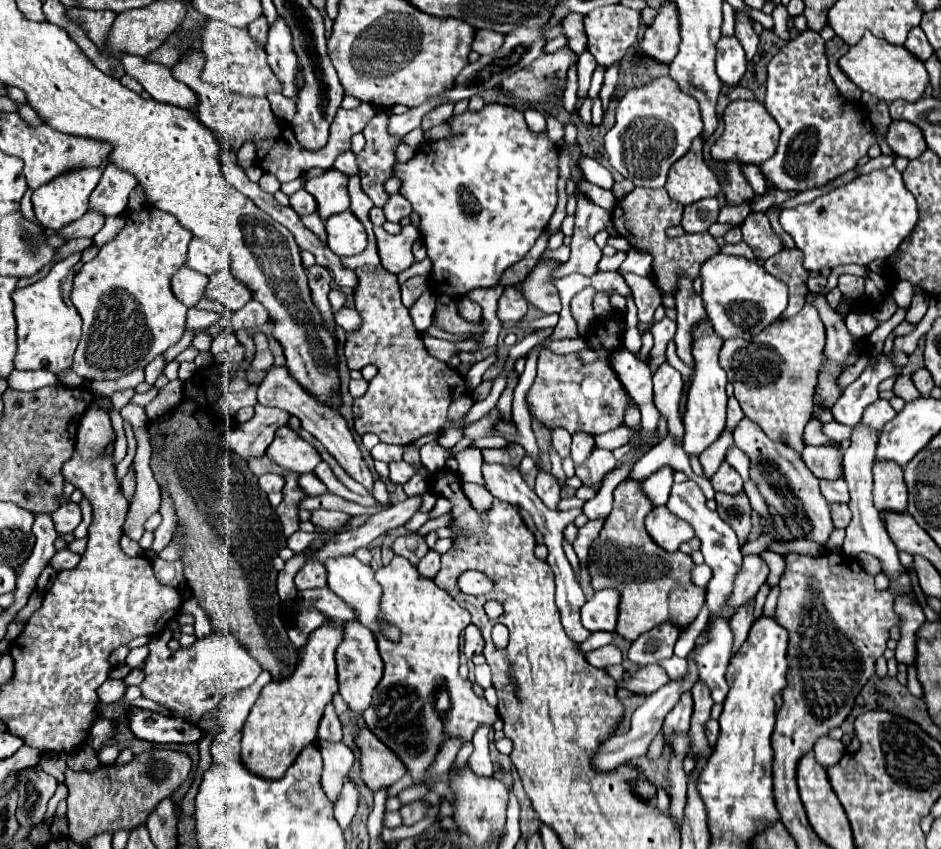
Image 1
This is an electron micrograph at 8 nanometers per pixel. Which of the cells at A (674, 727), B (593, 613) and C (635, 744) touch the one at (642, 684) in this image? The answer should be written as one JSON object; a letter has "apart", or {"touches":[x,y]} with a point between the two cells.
{"A":"apart","B":"apart","C":{"touches":[659,688]}}

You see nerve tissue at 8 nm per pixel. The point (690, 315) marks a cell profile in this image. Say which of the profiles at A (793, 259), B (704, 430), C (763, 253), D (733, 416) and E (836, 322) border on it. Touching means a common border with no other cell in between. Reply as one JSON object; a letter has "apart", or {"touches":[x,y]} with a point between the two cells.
{"A":"apart","B":{"touches":[692,341]},"C":"apart","D":"apart","E":"apart"}

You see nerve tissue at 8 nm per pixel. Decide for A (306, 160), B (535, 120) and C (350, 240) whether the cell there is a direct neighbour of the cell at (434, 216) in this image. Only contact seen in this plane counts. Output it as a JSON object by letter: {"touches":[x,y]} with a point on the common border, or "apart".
{"A":"apart","B":{"touches":[530,128]},"C":"apart"}

